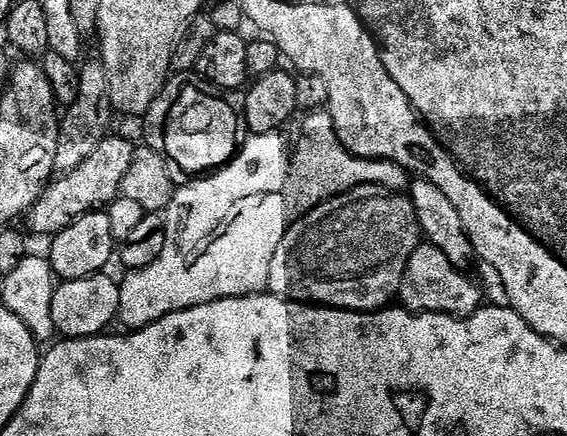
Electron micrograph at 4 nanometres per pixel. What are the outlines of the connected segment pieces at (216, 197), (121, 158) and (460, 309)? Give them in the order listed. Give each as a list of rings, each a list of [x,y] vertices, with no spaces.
[[[321,110],[301,115],[283,131],[249,135],[224,167],[203,178],[189,180],[192,181],[185,188],[177,187],[173,191],[172,201],[166,210],[166,246],[163,254],[150,266],[129,271],[128,277],[119,281],[118,320],[125,324],[125,329],[145,328],[170,314],[215,300],[263,293],[268,286],[270,262],[274,262],[278,245],[282,243],[282,238],[286,238],[290,226],[311,208],[363,184],[403,193],[409,187],[410,173],[389,160],[365,160],[363,156],[353,156],[336,137],[332,117]]]
[[[109,134],[98,146],[90,158],[82,162],[77,169],[57,175],[45,188],[43,194],[34,202],[34,206],[26,214],[27,231],[33,236],[51,238],[57,236],[66,226],[70,226],[87,212],[107,209],[120,196],[122,178],[130,170],[130,162],[134,162],[137,145],[126,138]]]
[[[429,242],[414,250],[402,278],[398,300],[409,312],[441,312],[447,316],[472,316],[481,308],[480,288],[461,269],[450,266],[445,254]]]

